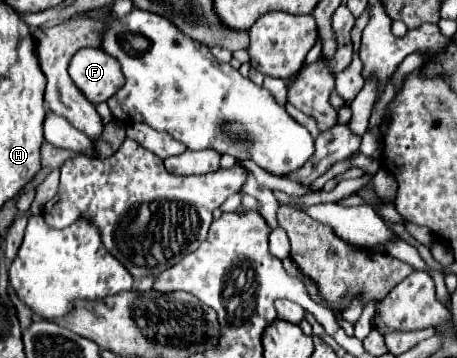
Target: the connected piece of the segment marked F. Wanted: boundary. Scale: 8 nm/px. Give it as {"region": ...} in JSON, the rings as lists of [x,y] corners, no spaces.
{"region":[[[80,48],[74,54],[68,72],[82,94],[94,104],[106,102],[124,84],[118,60],[102,48]]]}

